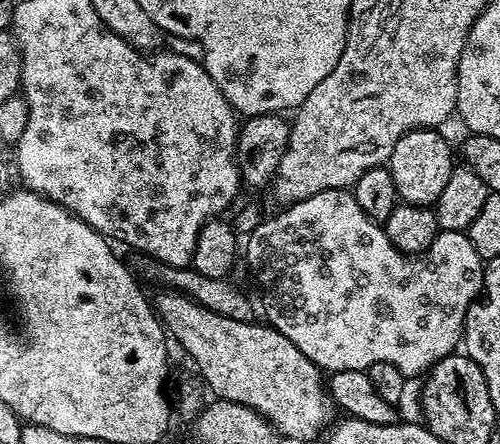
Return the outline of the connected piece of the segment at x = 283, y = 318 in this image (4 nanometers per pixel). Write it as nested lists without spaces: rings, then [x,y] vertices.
[[[349,190],[321,191],[308,197],[307,201],[310,203],[310,231],[314,231],[314,235],[306,235],[306,231],[302,231],[302,239],[310,239],[310,243],[306,243],[306,247],[310,247],[310,259],[306,259],[306,251],[302,251],[302,259],[298,259],[298,263],[302,263],[302,287],[298,287],[298,291],[294,291],[294,295],[282,295],[282,303],[278,303],[278,307],[274,307],[274,311],[264,311],[265,322],[284,337],[288,337],[288,341],[292,341],[292,345],[296,345],[296,349],[300,349],[300,353],[304,353],[304,357],[308,357],[308,361],[312,361],[326,373],[344,369],[365,371],[366,368],[377,363],[391,363],[396,365],[396,369],[400,369],[402,375],[413,377],[413,375],[420,374],[419,376],[421,376],[423,373],[429,372],[430,368],[435,363],[439,363],[444,356],[455,354],[457,347],[454,346],[457,343],[459,346],[464,339],[468,309],[482,294],[484,260],[476,253],[469,234],[461,231],[439,230],[430,248],[423,251],[421,255],[417,257],[401,255],[392,245],[392,241],[388,241],[385,226],[370,219],[364,213],[364,209],[360,209],[360,205],[356,205],[353,194]]]

